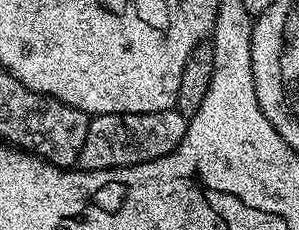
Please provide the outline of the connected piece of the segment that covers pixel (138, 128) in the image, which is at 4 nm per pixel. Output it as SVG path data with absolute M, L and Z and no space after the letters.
M175 109L145 115L142 113L93 115L88 121L86 139L82 141L79 166L85 171L105 171L154 161L173 151L182 141L187 128L188 119Z

